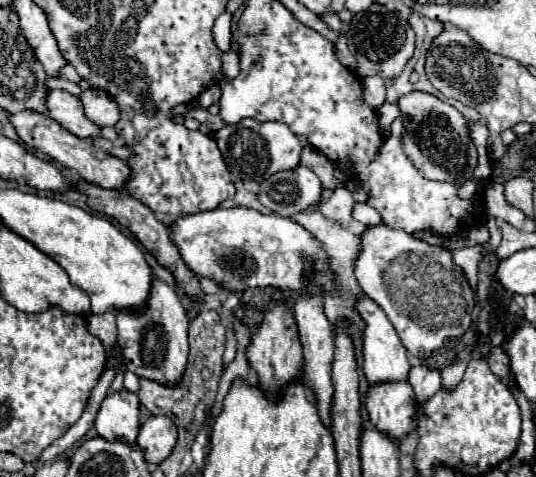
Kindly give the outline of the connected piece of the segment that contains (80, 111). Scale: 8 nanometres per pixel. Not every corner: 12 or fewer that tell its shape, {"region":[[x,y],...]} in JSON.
{"region":[[50,90],[48,114],[80,138],[102,128],[84,114],[80,98]]}

